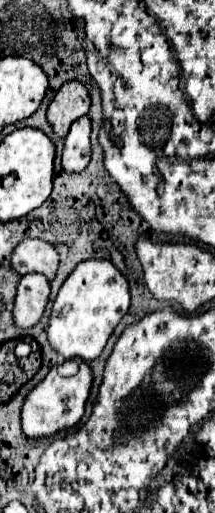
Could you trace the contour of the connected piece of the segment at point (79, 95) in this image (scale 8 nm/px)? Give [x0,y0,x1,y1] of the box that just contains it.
[47,80,91,138]

